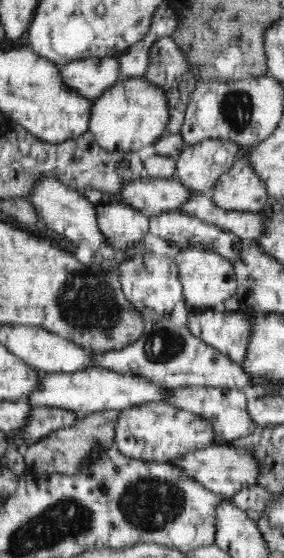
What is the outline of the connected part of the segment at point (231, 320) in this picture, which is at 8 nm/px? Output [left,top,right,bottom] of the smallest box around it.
[188,308,250,364]

